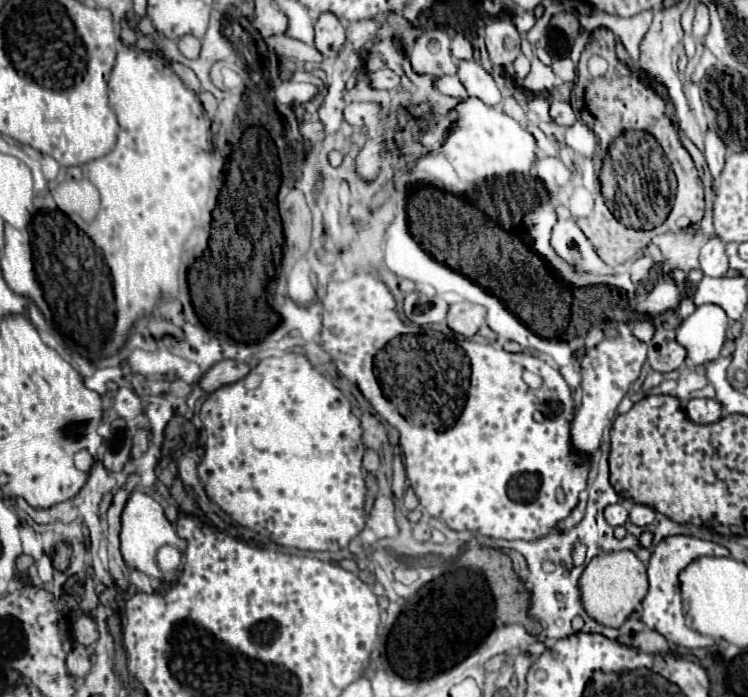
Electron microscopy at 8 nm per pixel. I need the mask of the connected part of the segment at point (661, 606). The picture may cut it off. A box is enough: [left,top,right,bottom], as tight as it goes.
[642,535,730,649]

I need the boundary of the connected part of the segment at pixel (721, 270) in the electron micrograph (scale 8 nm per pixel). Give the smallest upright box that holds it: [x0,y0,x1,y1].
[700,235,728,277]

